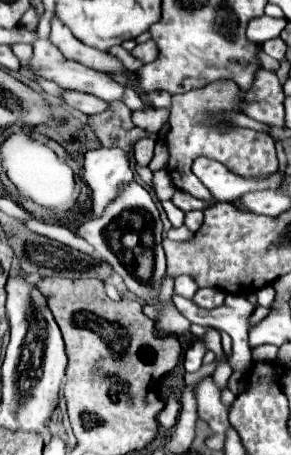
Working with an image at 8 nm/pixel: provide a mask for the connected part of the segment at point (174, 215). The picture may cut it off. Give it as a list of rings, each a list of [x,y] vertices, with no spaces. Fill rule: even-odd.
[[[170,200],[164,202],[162,206],[164,206],[164,210],[166,210],[166,214],[168,214],[168,220],[172,222],[172,226],[182,226],[182,224],[184,224],[184,212],[182,212],[180,208],[176,208]]]

